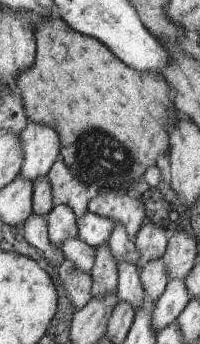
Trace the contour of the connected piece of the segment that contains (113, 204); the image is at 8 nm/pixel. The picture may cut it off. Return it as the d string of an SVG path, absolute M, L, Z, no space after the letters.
M101 190L94 199L90 200L89 210L101 216L111 217L114 222L122 222L135 238L136 232L145 218L145 206L139 198L129 196L127 190Z

